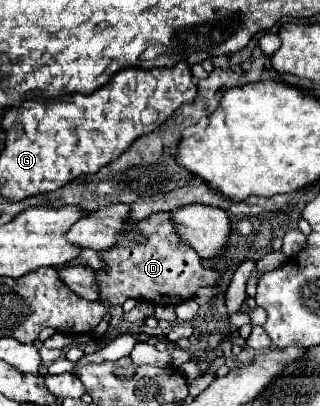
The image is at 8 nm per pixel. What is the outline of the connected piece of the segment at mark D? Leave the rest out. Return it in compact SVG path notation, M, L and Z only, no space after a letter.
M158 212L136 222L134 232L146 236L146 242L132 240L124 232L112 248L98 252L104 262L104 270L94 270L100 302L120 306L128 298L134 298L154 306L176 306L184 300L192 300L200 286L214 286L218 282L220 274L216 270L202 268L200 256L174 234L174 223L169 213Z

